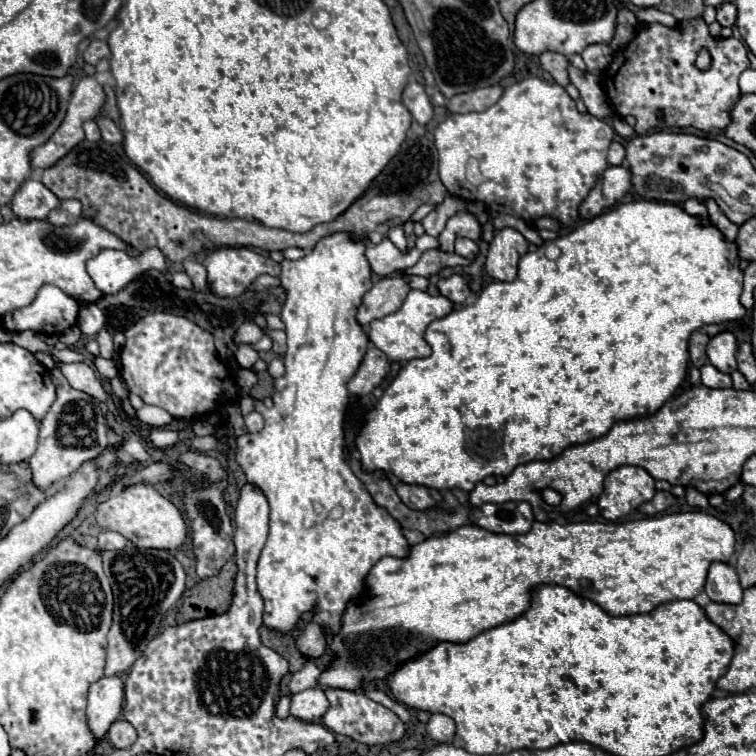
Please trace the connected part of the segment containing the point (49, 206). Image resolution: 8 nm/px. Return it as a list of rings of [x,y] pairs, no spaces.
[[[26,180],[10,202],[14,216],[20,220],[44,220],[56,206],[60,206],[60,200],[36,180]]]

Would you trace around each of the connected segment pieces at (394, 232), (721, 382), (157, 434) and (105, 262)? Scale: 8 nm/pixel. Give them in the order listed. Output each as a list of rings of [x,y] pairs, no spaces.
[[[394,226],[388,234],[390,242],[402,252],[402,254],[408,254],[408,244],[406,244],[406,238],[404,238],[404,232],[402,232],[402,226]]]
[[[712,364],[702,366],[700,374],[702,374],[702,384],[708,386],[708,388],[730,388],[732,386],[730,376],[720,372],[720,370],[716,370]]]
[[[152,430],[152,434],[150,434],[150,442],[158,448],[170,448],[176,440],[178,440],[178,436],[172,430]]]
[[[156,248],[144,250],[140,256],[128,256],[124,250],[102,250],[98,256],[86,262],[90,278],[104,294],[116,294],[128,282],[132,282],[136,274],[150,268],[166,272],[166,258]]]

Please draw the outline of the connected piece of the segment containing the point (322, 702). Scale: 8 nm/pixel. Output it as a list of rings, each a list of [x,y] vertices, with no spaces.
[[[310,688],[292,696],[290,714],[304,722],[318,722],[326,710],[328,710],[328,698],[320,688]]]

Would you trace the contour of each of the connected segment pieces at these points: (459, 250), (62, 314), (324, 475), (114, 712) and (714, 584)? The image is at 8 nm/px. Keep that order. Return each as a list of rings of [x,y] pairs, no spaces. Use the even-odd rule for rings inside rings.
[[[458,238],[456,242],[454,242],[454,252],[456,254],[460,254],[460,256],[464,256],[464,258],[476,258],[476,254],[478,254],[478,244],[476,242],[472,242],[472,240],[468,240],[468,238]]]
[[[44,284],[28,306],[6,314],[2,324],[10,332],[32,330],[40,334],[62,334],[76,324],[78,310],[80,304],[72,296],[52,284]]]
[[[328,234],[324,236],[304,258],[300,260],[284,260],[282,262],[282,272],[280,272],[280,284],[282,288],[286,290],[286,302],[282,306],[282,322],[286,324],[286,334],[288,334],[288,342],[286,342],[286,354],[284,354],[284,364],[286,364],[286,374],[282,378],[276,378],[274,380],[274,403],[268,408],[260,400],[254,400],[254,408],[257,412],[260,412],[266,420],[266,426],[258,432],[258,434],[244,434],[244,436],[238,436],[236,438],[236,460],[238,464],[242,466],[246,478],[250,484],[258,486],[258,490],[266,496],[268,504],[270,504],[270,534],[268,534],[268,540],[262,548],[262,554],[260,554],[260,560],[258,560],[258,576],[256,576],[256,582],[258,582],[258,592],[260,596],[264,598],[264,626],[268,630],[274,630],[274,632],[284,632],[284,634],[290,634],[296,642],[296,648],[302,656],[306,658],[322,658],[326,654],[326,648],[328,648],[328,632],[334,636],[338,634],[340,626],[342,626],[342,616],[348,608],[350,602],[354,602],[356,606],[362,606],[366,602],[366,594],[368,594],[368,586],[366,586],[366,576],[370,572],[370,568],[384,556],[394,556],[394,558],[406,558],[410,554],[410,544],[408,540],[404,538],[404,532],[402,532],[402,526],[384,510],[384,508],[378,508],[370,494],[366,492],[364,484],[352,474],[350,466],[344,462],[344,432],[342,432],[342,422],[344,422],[344,412],[346,412],[346,404],[348,404],[348,390],[346,390],[346,382],[354,376],[354,372],[358,370],[360,362],[362,362],[362,356],[366,352],[366,346],[368,346],[368,338],[366,334],[362,332],[360,324],[356,322],[356,310],[362,302],[362,296],[370,290],[372,286],[372,270],[370,270],[370,264],[368,264],[368,258],[366,258],[366,238],[352,238],[352,234]],[[314,504],[320,504],[322,510],[316,512],[314,510]],[[304,612],[314,612],[316,614],[316,628],[302,628],[298,630],[298,620]]]
[[[120,676],[100,678],[88,692],[88,728],[98,742],[102,742],[110,724],[120,716],[124,702],[124,684]]]
[[[714,562],[708,570],[706,594],[710,596],[712,602],[718,604],[740,604],[742,588],[736,578],[736,570],[730,564]]]

